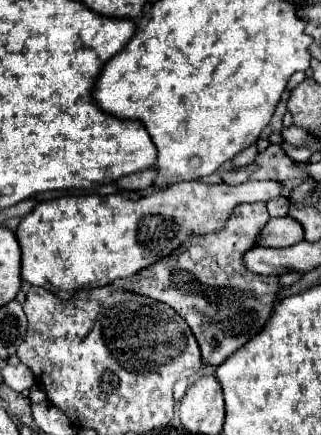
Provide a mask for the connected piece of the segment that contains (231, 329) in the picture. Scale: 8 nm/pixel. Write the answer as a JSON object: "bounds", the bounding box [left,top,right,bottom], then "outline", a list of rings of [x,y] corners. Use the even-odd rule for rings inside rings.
{"bounds":[112,203,282,367],"outline":[[[240,203],[222,231],[188,237],[176,253],[156,261],[156,265],[150,265],[148,269],[142,269],[134,275],[134,279],[116,279],[112,285],[154,297],[176,309],[198,339],[202,361],[218,367],[256,333],[260,333],[260,329],[268,323],[278,291],[282,289],[276,275],[256,275],[246,271],[240,263],[242,255],[256,245],[256,235],[266,221],[266,203]],[[128,283],[142,283],[142,287],[128,287]]]}

